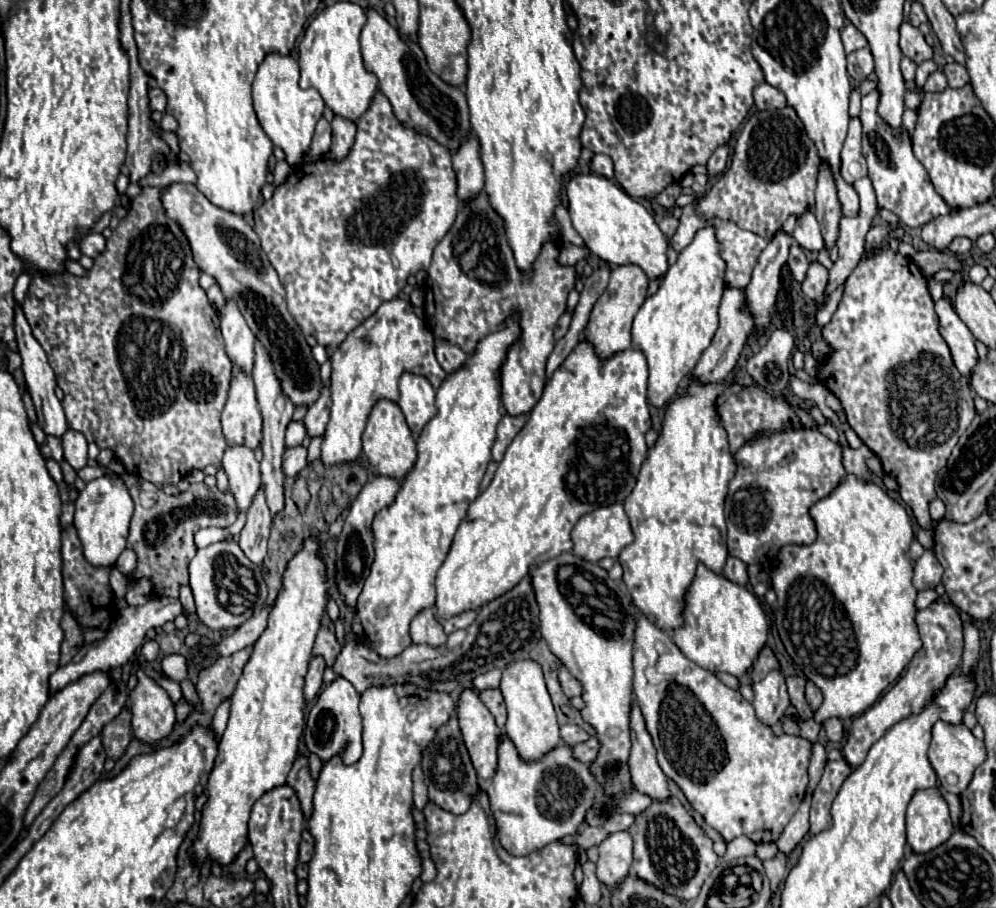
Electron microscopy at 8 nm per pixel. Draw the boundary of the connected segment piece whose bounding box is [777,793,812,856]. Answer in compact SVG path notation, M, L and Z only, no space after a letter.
M808 793L805 795L799 810L795 812L795 816L789 820L789 824L785 826L783 834L779 836L777 840L777 846L779 850L789 856L793 852L793 848L807 836L809 833L809 812L811 808L812 794Z

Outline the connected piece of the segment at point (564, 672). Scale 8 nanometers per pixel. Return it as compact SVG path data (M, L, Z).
M561 666L561 670L559 670L559 684L561 684L565 696L569 696L569 698L581 694L581 684L571 676L571 672L565 666Z

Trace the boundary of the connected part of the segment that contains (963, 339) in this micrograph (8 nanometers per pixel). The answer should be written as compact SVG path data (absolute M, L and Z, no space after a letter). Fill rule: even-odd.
M945 298L935 302L935 312L939 316L939 332L943 338L947 338L947 346L951 350L957 370L969 378L979 360L973 334L961 322L955 308Z

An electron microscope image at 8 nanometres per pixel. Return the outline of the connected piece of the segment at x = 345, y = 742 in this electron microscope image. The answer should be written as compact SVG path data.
M335 678L311 706L305 726L305 746L311 754L319 756L325 764L333 756L341 756L343 764L355 764L361 758L361 716L359 716L359 694L345 678Z

